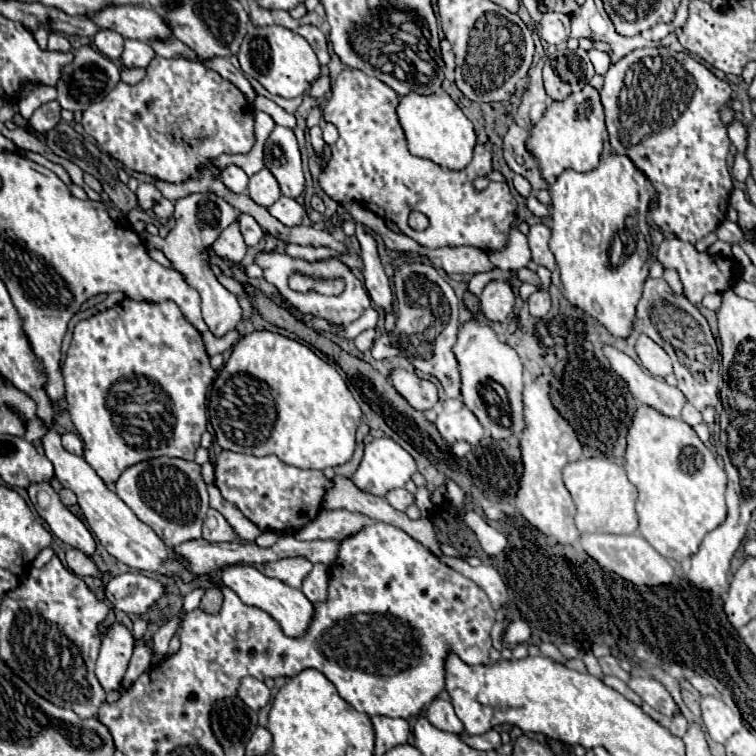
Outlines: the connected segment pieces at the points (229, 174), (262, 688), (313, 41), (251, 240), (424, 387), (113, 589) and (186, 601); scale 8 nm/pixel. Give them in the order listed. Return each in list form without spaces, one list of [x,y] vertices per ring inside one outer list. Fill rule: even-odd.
[[[227,165],[223,167],[221,171],[221,181],[235,193],[245,193],[247,191],[247,183],[249,183],[249,177],[247,173],[237,167],[237,165]]]
[[[245,677],[245,679],[241,681],[241,687],[239,687],[239,697],[241,697],[241,701],[243,701],[247,707],[259,711],[261,707],[265,707],[265,705],[269,703],[271,691],[269,691],[269,687],[267,687],[263,681]]]
[[[301,25],[299,29],[297,29],[297,33],[301,35],[301,37],[305,37],[305,41],[313,47],[313,51],[317,53],[317,59],[319,59],[319,63],[325,67],[327,63],[329,63],[329,51],[327,51],[327,39],[325,39],[325,35],[321,33],[321,29],[317,29],[317,27],[313,27],[313,25]]]
[[[239,215],[239,223],[241,223],[243,237],[245,237],[247,245],[257,245],[263,239],[265,231],[261,229],[261,225],[251,215]]]
[[[395,369],[389,375],[393,387],[409,401],[409,405],[417,411],[427,411],[433,409],[439,403],[439,393],[435,383],[423,381],[417,373],[405,371],[405,369]]]
[[[125,573],[113,577],[105,585],[105,595],[113,607],[125,613],[143,615],[163,595],[163,585],[143,573]]]
[[[199,587],[197,589],[193,589],[191,593],[187,593],[187,595],[183,597],[182,601],[183,611],[191,612],[197,609],[197,607],[199,607],[199,599],[201,599],[201,595],[203,595],[204,592],[205,588]]]

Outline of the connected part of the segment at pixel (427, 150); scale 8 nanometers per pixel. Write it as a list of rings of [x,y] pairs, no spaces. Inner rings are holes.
[[[415,91],[401,95],[397,105],[397,117],[403,127],[407,147],[413,155],[431,159],[445,169],[463,169],[473,157],[473,147],[477,143],[473,123],[463,115],[459,105],[447,93],[419,95]]]

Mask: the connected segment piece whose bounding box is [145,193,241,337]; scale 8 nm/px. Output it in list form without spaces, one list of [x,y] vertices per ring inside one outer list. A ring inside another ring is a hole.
[[[191,193],[183,199],[175,201],[175,227],[169,231],[169,235],[165,239],[153,241],[151,235],[145,235],[145,243],[147,247],[155,247],[161,249],[173,263],[173,269],[179,269],[179,273],[183,273],[187,277],[187,281],[191,285],[195,285],[195,289],[201,295],[203,301],[203,319],[207,323],[207,327],[211,329],[211,333],[215,337],[223,337],[225,333],[233,331],[237,327],[237,323],[241,321],[241,307],[237,297],[227,291],[211,273],[211,269],[207,267],[207,249],[213,245],[215,237],[219,237],[219,233],[237,217],[239,213],[235,211],[235,207],[231,207],[225,199],[217,197],[215,193]]]

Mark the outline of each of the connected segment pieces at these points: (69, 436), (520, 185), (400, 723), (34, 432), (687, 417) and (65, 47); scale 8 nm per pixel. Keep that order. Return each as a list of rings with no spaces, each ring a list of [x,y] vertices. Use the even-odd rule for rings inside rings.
[[[63,433],[61,435],[61,441],[63,441],[63,447],[73,453],[73,455],[83,455],[83,443],[81,439],[75,435],[75,433]]]
[[[515,174],[513,178],[513,185],[516,191],[524,198],[529,197],[532,193],[530,183],[521,175]]]
[[[375,717],[375,755],[383,755],[387,749],[407,743],[409,737],[409,723],[405,719],[393,717]]]
[[[27,421],[25,423],[25,435],[23,435],[23,439],[33,443],[33,441],[39,441],[43,437],[43,433],[45,433],[45,429],[43,429],[41,421]]]
[[[685,405],[683,407],[683,413],[681,413],[681,419],[685,421],[685,423],[689,423],[689,425],[697,425],[697,423],[703,423],[703,417],[701,417],[701,413],[693,407],[693,405]]]
[[[51,31],[49,33],[49,45],[47,45],[47,49],[49,51],[69,51],[71,49],[71,45],[69,45],[69,41],[61,35],[61,33],[55,33],[55,31]]]

